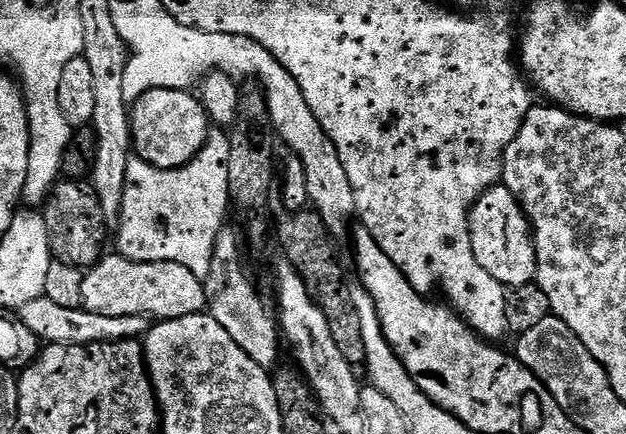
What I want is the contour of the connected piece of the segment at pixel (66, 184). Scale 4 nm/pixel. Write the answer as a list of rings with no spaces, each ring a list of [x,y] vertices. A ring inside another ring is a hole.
[[[61,180],[54,186],[43,207],[49,247],[56,261],[82,268],[92,268],[101,261],[105,246],[105,213],[95,188],[85,180]]]

